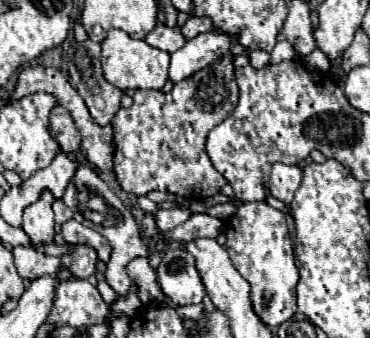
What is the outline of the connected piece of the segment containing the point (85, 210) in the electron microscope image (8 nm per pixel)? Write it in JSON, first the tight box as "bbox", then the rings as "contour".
{"bbox":[61,162,149,294],"contour":[[[81,162],[79,170],[75,172],[75,178],[67,186],[61,200],[75,212],[75,220],[79,220],[81,224],[87,224],[89,228],[99,232],[103,238],[107,238],[107,242],[111,246],[111,258],[107,262],[105,282],[117,294],[127,294],[127,290],[131,286],[131,278],[127,274],[127,264],[139,256],[149,258],[149,248],[147,248],[145,240],[141,238],[141,230],[139,230],[131,210],[113,194],[113,190],[85,162]]]}

